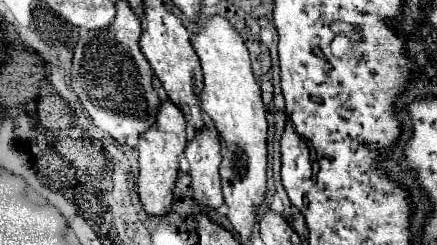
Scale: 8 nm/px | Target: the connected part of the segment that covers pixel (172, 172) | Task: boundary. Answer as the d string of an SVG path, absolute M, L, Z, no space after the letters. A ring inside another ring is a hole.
M162 102L156 124L146 130L140 138L138 144L138 164L140 164L140 174L138 174L138 194L142 200L142 206L146 214L150 216L166 216L172 210L172 190L178 178L178 164L180 164L180 154L184 152L188 140L186 140L186 120L184 114L172 104L172 102Z

